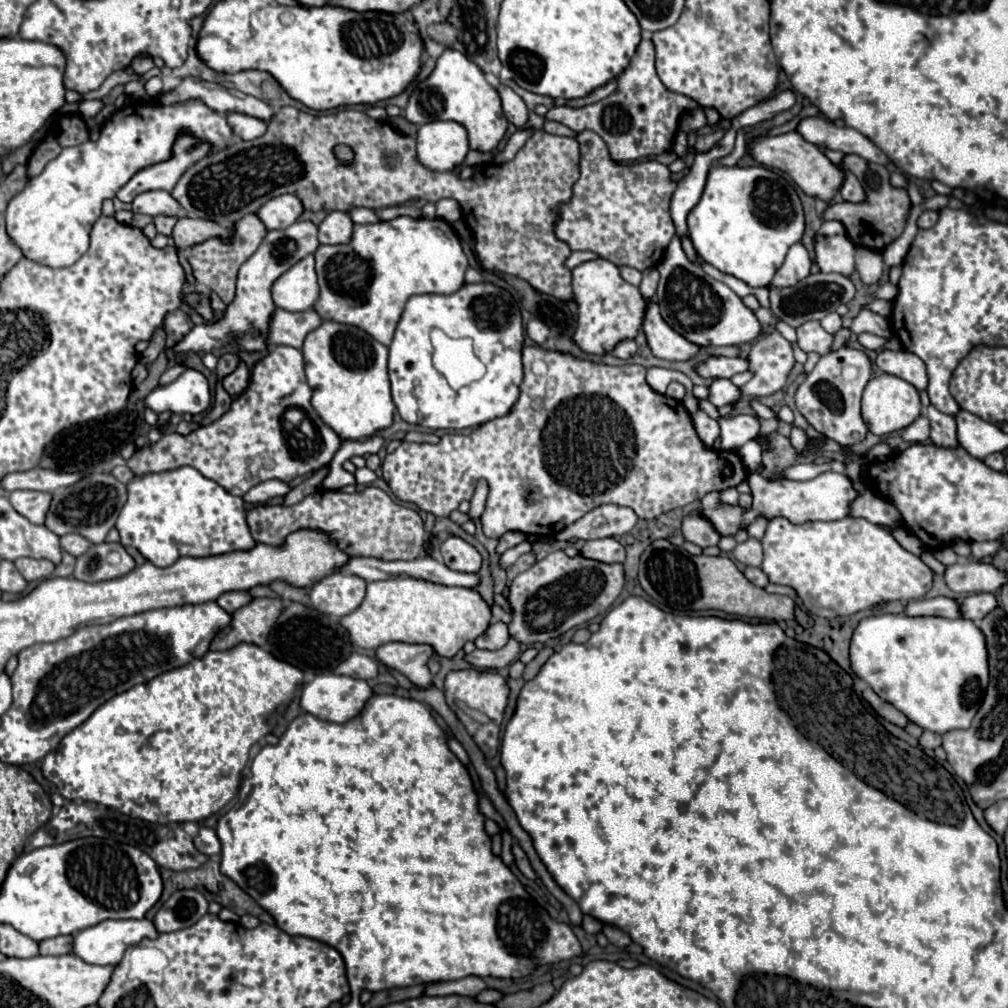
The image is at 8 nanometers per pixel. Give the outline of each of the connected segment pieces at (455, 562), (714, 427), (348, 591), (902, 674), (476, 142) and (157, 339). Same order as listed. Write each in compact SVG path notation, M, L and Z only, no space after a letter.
M449 536L441 542L439 546L441 558L443 562L451 568L451 570L459 570L459 572L477 572L481 568L481 556L479 552L465 542L459 536Z
M699 410L697 414L693 414L693 426L695 426L695 430L697 430L699 440L701 440L707 448L713 450L713 444L715 444L717 436L719 436L719 424L717 424L717 420L713 420L713 418L707 416L703 410Z
M335 572L309 588L309 600L315 610L341 618L361 604L365 586L367 582L359 576L345 576Z
M867 616L859 622L851 638L851 668L913 724L935 734L969 728L989 684L985 636L967 618Z
M447 48L433 68L433 72L417 84L405 106L405 118L413 124L427 124L433 120L455 120L469 132L469 146L473 150L491 152L505 136L507 120L501 110L497 90L485 80L483 72L465 54Z
M157 328L149 340L147 350L141 354L141 362L151 364L163 352L163 348L165 348L165 332L163 332L163 328Z

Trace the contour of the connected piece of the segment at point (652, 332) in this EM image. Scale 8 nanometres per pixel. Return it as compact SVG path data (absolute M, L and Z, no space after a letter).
M647 300L643 332L647 336L647 344L651 352L657 358L677 362L677 360L691 360L699 352L699 346L689 344L689 340L685 340L683 336L677 336L677 332L673 332L673 328L665 324L657 304L651 300Z

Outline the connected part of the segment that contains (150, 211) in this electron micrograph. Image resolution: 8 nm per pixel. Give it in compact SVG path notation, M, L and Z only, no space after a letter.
M165 190L143 192L141 196L137 196L133 200L131 208L133 208L133 212L141 212L141 214L147 214L151 218L155 218L155 216L179 218L179 214L181 214L181 204Z

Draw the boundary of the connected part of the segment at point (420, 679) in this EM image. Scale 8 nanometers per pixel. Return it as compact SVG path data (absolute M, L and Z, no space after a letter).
M389 642L377 648L377 658L381 664L405 674L413 684L427 688L431 686L431 672L427 662L433 654L429 644L405 644Z

